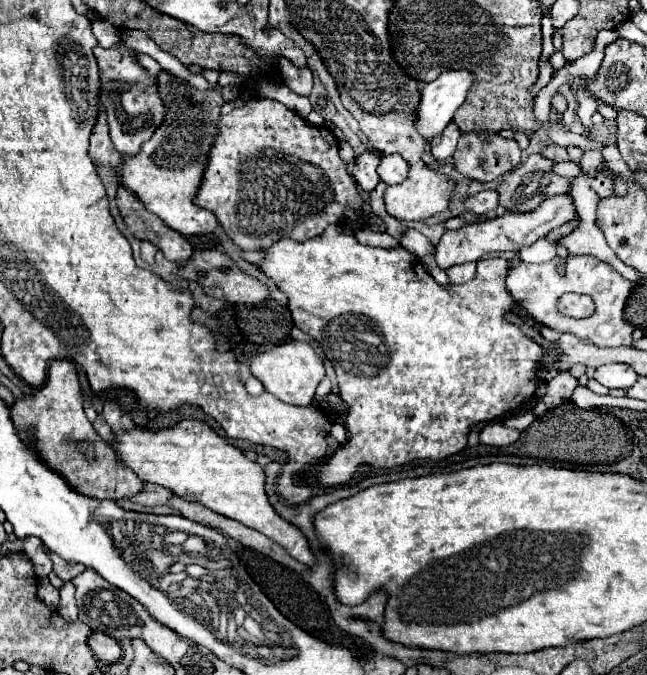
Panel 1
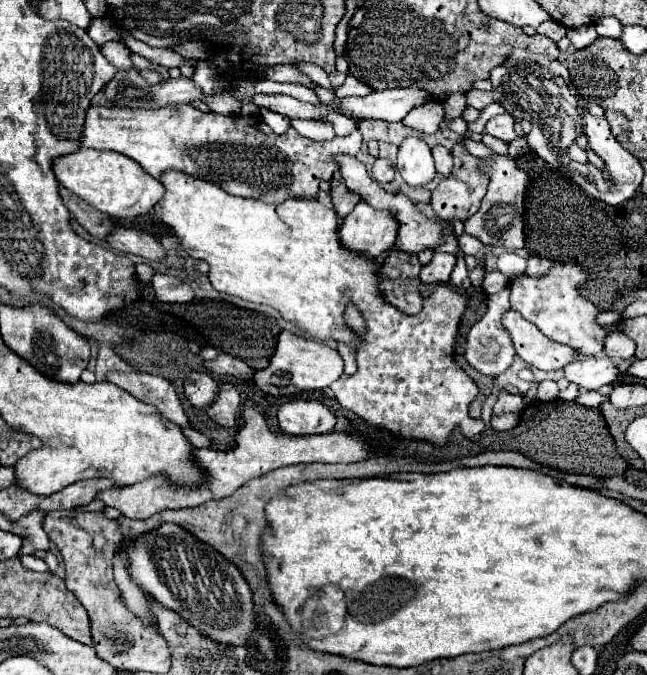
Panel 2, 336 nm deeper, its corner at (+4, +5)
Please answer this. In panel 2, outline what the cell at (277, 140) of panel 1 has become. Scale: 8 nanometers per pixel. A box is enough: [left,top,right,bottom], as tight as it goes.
[81,105,361,203]

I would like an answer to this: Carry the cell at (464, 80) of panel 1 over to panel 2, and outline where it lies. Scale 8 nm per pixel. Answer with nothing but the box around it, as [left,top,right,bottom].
[395,135,437,187]

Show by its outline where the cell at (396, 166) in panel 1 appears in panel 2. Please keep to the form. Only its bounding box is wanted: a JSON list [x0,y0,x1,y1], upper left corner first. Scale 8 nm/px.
[373,159,395,183]

